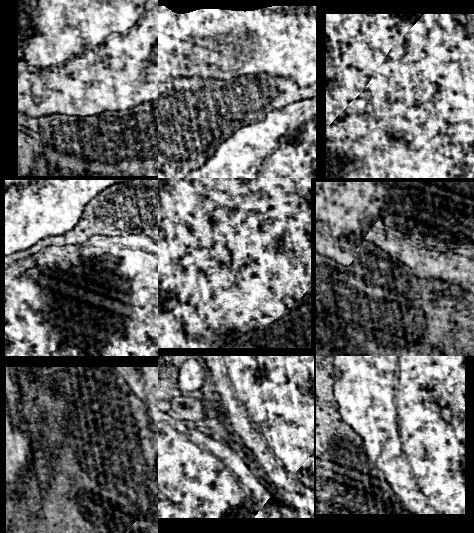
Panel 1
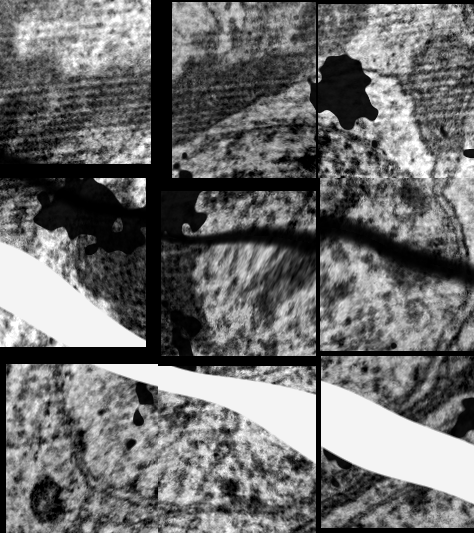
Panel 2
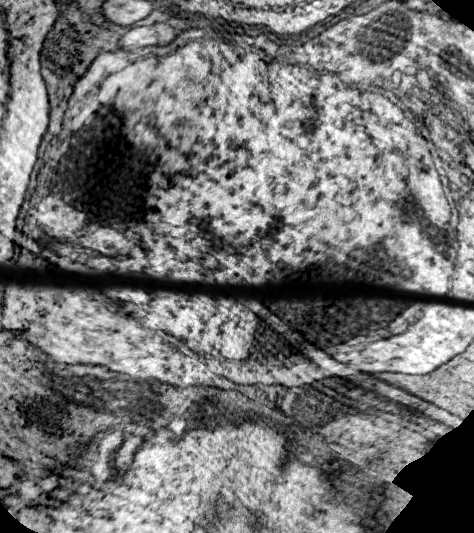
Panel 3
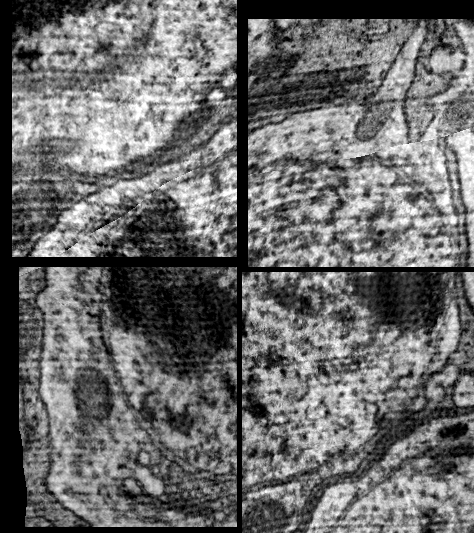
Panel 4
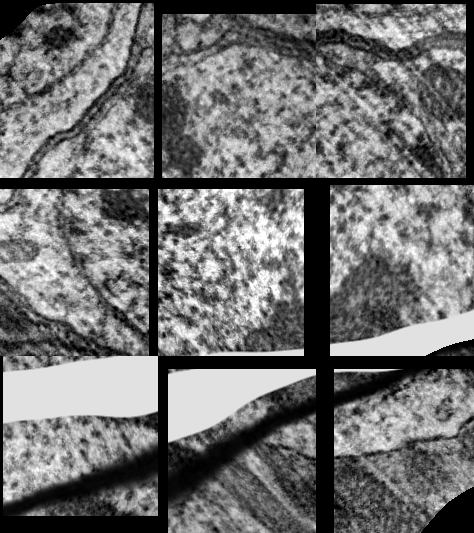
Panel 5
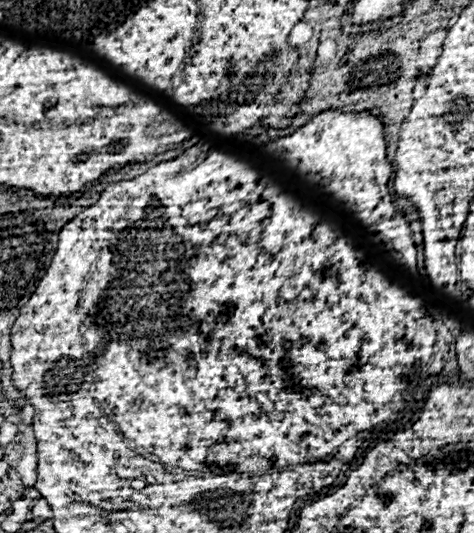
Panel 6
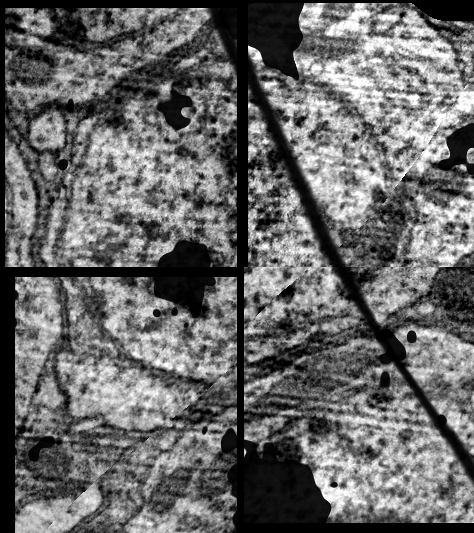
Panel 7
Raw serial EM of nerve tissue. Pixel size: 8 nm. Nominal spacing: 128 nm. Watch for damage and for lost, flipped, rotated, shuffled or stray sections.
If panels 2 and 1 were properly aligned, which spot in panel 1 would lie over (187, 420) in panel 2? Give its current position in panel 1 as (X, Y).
(400, 119)

